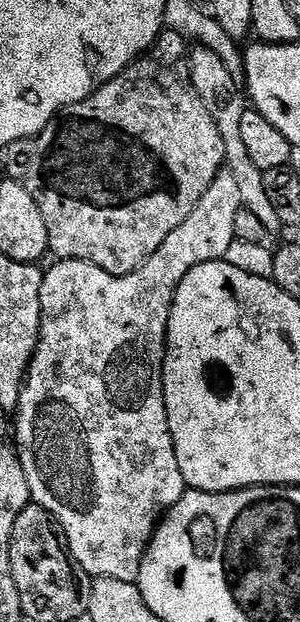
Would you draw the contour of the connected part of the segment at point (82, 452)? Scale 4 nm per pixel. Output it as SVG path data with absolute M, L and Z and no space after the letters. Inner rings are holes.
M223 172L218 175L217 180L212 184L212 188L208 188L208 192L204 192L202 203L194 209L192 216L188 216L188 220L184 220L184 224L176 232L172 232L172 236L168 236L168 240L164 240L164 244L158 249L153 256L136 272L126 274L121 278L115 274L104 272L104 268L96 268L87 262L80 260L72 260L67 258L65 260L55 261L55 266L48 269L42 275L42 287L40 288L40 304L42 305L42 337L38 340L38 347L34 353L34 358L30 362L30 373L26 375L26 385L22 387L22 401L18 410L18 428L22 432L28 432L26 438L20 445L20 457L22 460L22 467L28 476L28 488L30 489L30 497L33 505L42 506L48 512L52 512L52 516L57 520L66 533L66 543L70 546L70 554L74 561L86 571L91 579L97 580L99 578L111 578L112 580L124 580L125 582L137 583L140 572L142 571L142 561L146 558L146 550L150 547L150 539L153 538L155 530L158 529L159 522L162 521L166 511L171 510L174 505L186 495L188 489L184 476L180 472L180 460L176 460L176 448L172 440L172 432L168 424L168 412L166 411L166 397L164 396L164 380L162 379L162 369L166 363L166 329L168 328L168 320L170 319L170 309L174 303L176 292L180 288L180 284L184 280L184 276L188 276L188 272L192 272L192 268L196 268L205 262L217 262L225 259L226 253L230 245L236 241L234 233L236 232L236 216L243 210L243 204L240 200L240 184L236 184L233 174Z

